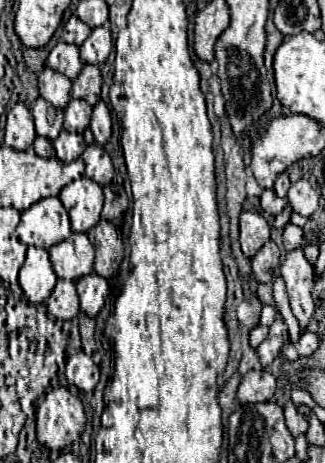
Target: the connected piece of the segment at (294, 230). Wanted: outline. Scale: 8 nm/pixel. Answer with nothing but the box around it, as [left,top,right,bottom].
[284,224,304,252]

